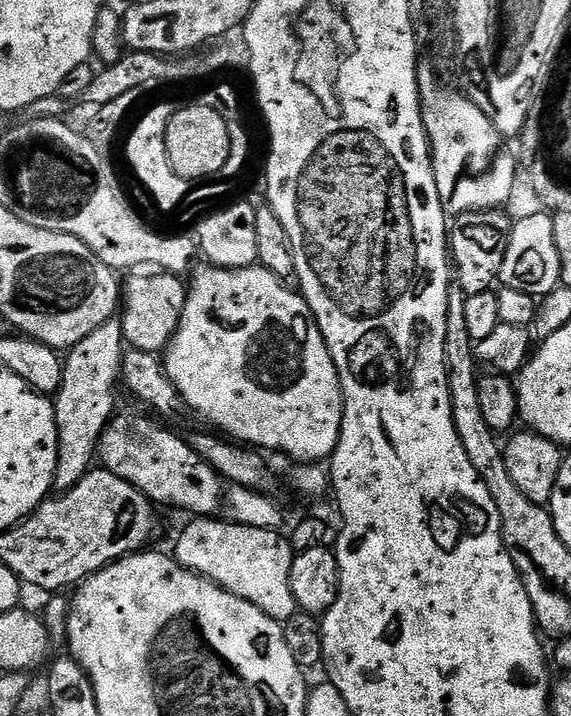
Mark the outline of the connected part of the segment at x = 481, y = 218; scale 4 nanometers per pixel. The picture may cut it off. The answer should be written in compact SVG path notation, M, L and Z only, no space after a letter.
M485 210L483 212L464 212L455 217L450 224L450 260L454 265L455 279L462 286L465 296L482 294L489 291L500 279L502 262L506 254L508 239L512 233L513 217L508 217L504 210Z

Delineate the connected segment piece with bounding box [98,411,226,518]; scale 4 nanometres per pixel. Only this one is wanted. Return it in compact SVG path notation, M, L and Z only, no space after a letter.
M122 412L108 421L100 439L98 456L103 467L130 482L157 506L173 504L184 512L192 512L188 514L196 518L215 517L226 500L226 484L220 475L190 447L183 435L175 436L170 429L163 428L168 426L159 419Z

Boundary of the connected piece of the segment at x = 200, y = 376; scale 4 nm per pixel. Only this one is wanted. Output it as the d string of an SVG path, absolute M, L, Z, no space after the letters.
M205 263L203 265L204 268L197 267L195 271L191 273L192 281L189 279L186 284L186 291L188 297L186 298L186 302L184 303L184 309L182 310L182 318L178 322L178 328L176 330L176 335L173 336L172 341L168 343L166 351L162 356L162 363L164 365L164 373L168 375L170 378L170 382L174 382L174 386L178 390L178 394L182 394L182 398L193 410L193 413L197 417L201 416L204 420L209 420L210 423L213 424L211 427L213 429L219 430L225 437L231 438L233 441L239 442L244 446L251 446L256 450L265 450L264 448L269 448L270 451L276 452L285 452L288 456L293 456L291 459L296 462L324 462L331 457L332 451L338 446L338 442L340 441L340 419L342 418L342 414L344 413L344 397L340 394L340 375L338 374L338 370L334 366L334 362L332 361L332 355L330 354L330 350L326 346L326 342L324 341L324 336L320 332L320 327L316 324L316 319L312 316L312 311L310 310L310 306L307 302L305 302L303 295L299 291L293 290L291 292L289 285L282 281L274 275L270 270L266 270L265 268L261 268L259 266L253 266L250 268L218 268L215 264Z

